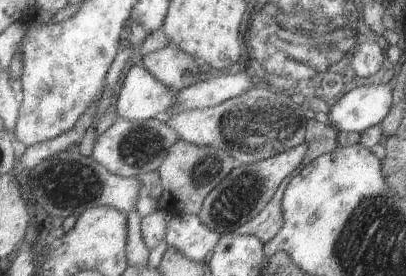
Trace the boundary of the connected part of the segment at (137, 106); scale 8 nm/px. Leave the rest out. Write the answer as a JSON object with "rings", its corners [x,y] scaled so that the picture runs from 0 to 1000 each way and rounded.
{"rings":[[[328,236],[303,290],[283,391],[293,428],[328,438],[406,420],[436,333],[397,301],[357,239]]]}

